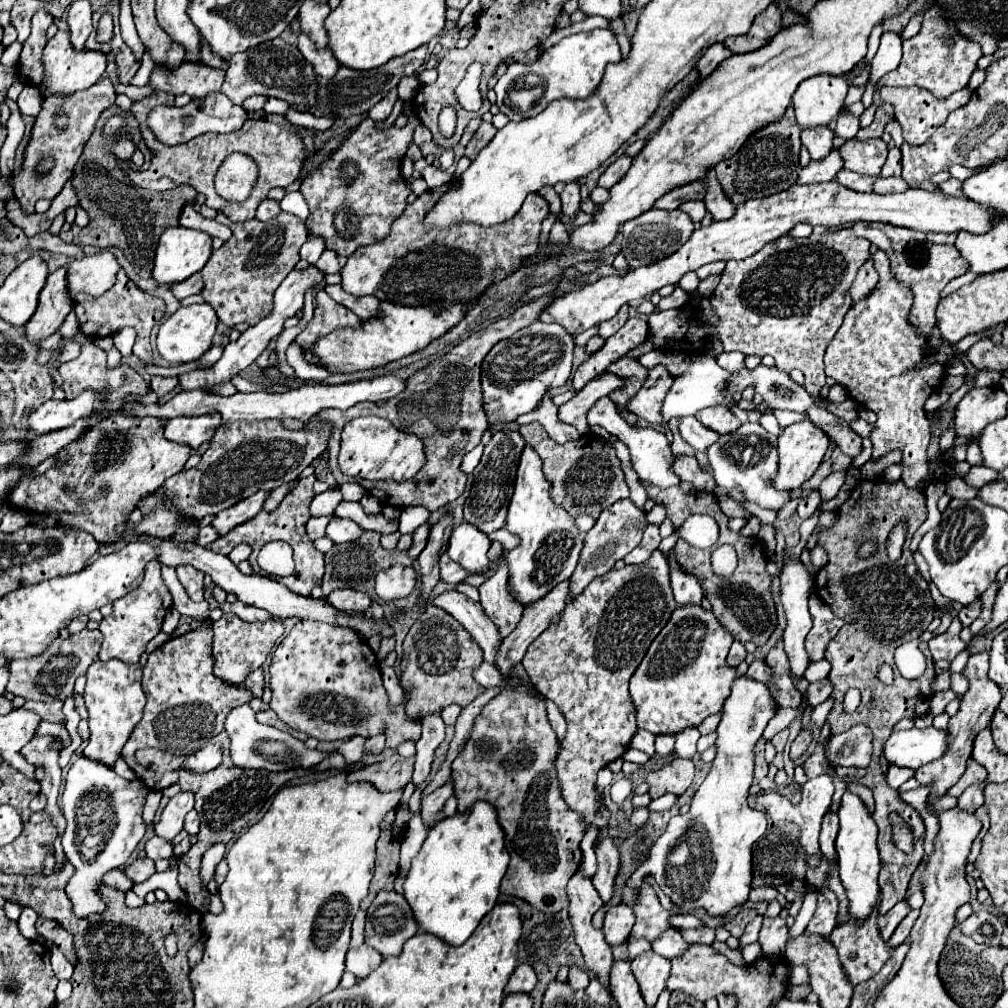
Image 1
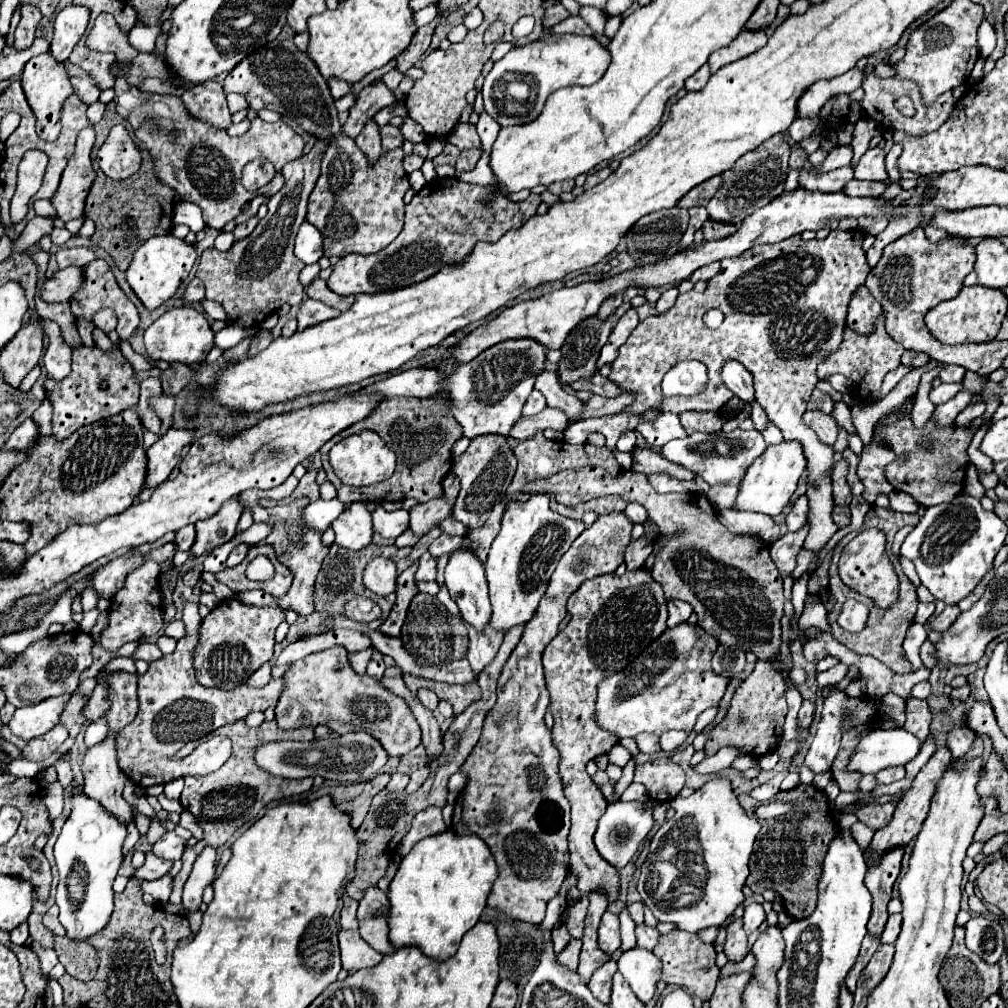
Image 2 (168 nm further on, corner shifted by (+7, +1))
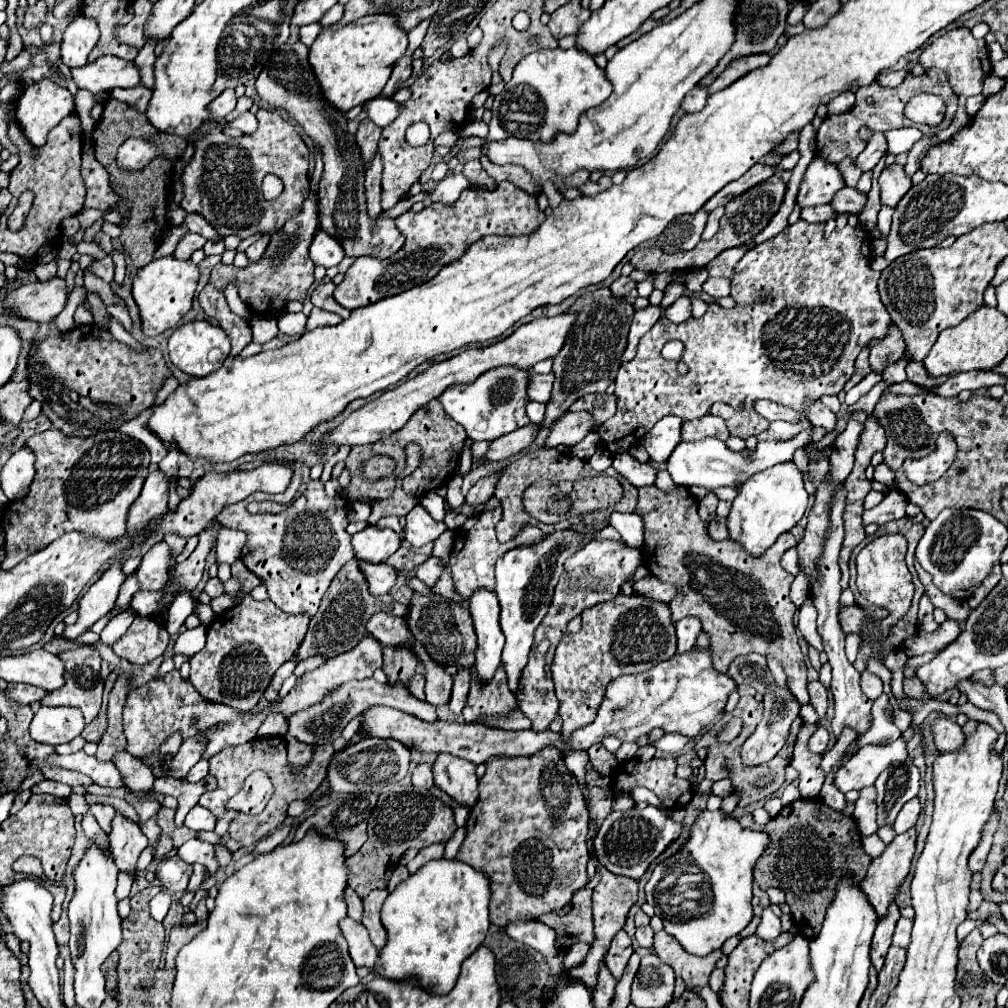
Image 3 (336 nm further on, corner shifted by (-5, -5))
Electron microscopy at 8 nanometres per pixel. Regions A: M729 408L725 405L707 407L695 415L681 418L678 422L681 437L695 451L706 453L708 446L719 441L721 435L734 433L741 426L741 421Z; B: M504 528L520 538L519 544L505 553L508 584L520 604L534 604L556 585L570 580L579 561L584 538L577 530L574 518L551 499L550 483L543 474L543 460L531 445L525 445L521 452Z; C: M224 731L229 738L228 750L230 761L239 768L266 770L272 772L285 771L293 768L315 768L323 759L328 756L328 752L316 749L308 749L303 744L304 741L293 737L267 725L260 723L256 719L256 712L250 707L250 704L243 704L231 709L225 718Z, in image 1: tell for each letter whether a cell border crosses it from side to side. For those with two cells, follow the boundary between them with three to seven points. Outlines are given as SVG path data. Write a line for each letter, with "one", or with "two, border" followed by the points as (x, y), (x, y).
A: two, border (694, 415), (699, 421), (720, 435)
B: one
C: one

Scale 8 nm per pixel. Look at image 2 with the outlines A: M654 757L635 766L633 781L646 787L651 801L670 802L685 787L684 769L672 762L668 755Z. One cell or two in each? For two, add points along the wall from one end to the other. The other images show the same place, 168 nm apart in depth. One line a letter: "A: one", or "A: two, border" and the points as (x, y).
A: one

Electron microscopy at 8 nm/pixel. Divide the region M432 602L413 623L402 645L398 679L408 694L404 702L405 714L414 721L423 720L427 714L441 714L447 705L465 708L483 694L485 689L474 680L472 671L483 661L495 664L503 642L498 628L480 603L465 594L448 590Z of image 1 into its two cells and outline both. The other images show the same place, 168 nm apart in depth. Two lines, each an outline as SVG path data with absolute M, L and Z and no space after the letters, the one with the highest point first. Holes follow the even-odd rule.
M448 590L437 595L432 605L449 613L470 633L473 641L482 649L485 662L495 664L503 638L491 617L487 616L480 603L472 601L457 590Z
M432 604L426 607L403 641L399 665L399 683L408 694L405 714L414 721L423 720L427 714L441 714L447 705L465 708L485 690L472 676L472 671L484 661L482 649L449 613Z

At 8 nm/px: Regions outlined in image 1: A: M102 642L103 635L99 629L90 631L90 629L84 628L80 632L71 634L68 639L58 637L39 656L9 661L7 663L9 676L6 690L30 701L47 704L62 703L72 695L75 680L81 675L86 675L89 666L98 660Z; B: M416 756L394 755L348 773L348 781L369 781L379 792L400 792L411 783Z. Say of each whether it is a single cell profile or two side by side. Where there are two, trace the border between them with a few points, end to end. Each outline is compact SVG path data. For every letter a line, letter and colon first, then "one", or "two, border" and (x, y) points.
A: one
B: one

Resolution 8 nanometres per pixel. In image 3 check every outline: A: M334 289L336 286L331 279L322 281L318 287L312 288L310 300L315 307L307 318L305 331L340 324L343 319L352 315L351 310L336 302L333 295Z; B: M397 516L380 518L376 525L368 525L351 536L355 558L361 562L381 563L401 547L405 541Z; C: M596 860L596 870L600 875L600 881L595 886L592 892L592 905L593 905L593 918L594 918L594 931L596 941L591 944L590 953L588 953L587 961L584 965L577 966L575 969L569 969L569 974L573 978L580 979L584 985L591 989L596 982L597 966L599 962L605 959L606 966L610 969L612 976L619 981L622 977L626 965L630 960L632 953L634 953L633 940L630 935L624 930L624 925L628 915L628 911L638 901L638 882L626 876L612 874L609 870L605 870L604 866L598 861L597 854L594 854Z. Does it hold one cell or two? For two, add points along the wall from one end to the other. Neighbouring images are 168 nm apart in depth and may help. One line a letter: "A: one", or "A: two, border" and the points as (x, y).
A: two, border (315, 307), (333, 311), (342, 319)
B: two, border (375, 525), (389, 527), (402, 542)
C: two, border (622, 926), (606, 948), (604, 958)

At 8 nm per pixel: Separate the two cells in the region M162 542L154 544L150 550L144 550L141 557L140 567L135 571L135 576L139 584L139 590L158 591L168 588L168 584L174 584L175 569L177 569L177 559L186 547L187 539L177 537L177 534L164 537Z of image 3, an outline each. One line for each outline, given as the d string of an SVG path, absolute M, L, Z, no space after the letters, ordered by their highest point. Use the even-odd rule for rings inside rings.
M172 534L170 536L164 537L163 539L163 541L168 544L170 549L170 558L167 567L168 581L169 584L174 584L175 569L177 569L177 559L179 558L179 554L182 553L182 550L184 550L184 547L186 547L187 539L177 537L177 534Z
M158 542L150 548L150 550L144 550L144 553L141 557L140 567L135 571L135 576L139 584L139 590L147 591L158 591L165 588L168 588L168 575L167 567L170 558L170 549L166 542Z

